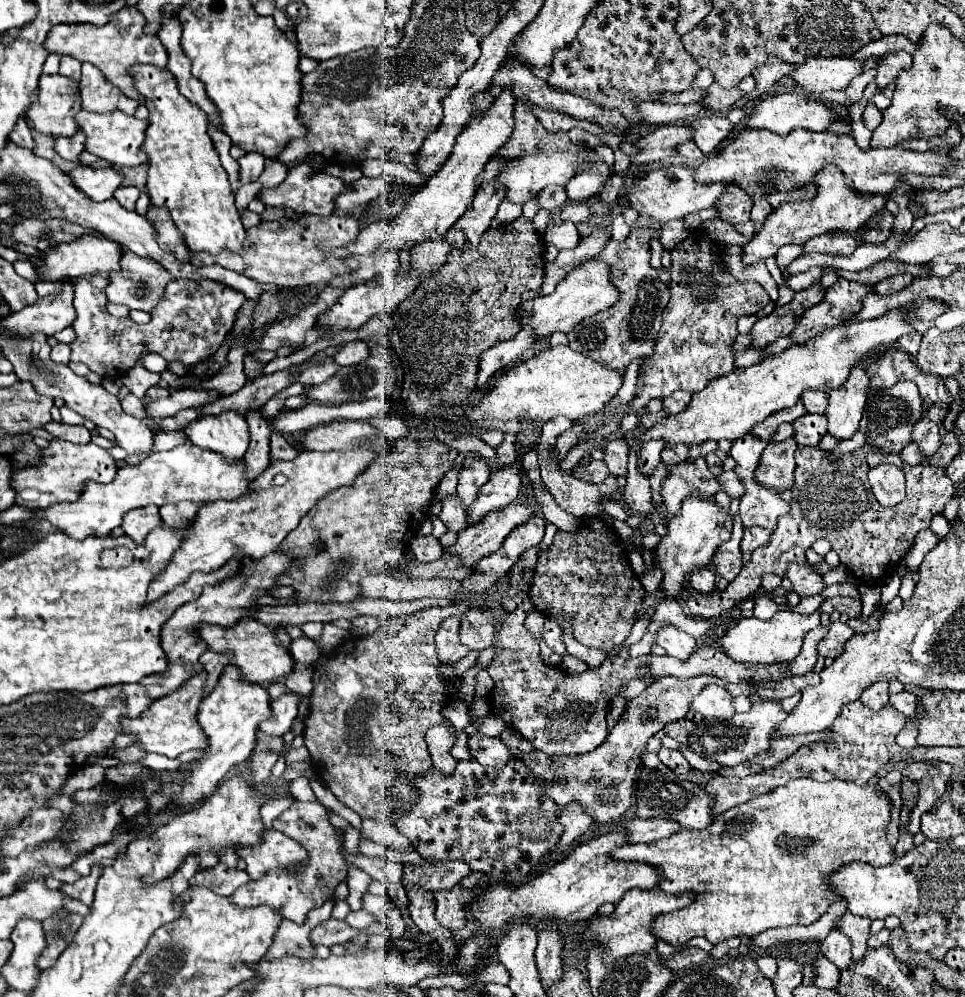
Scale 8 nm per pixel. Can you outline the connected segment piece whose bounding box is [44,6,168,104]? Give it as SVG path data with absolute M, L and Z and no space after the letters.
M130 6L130 8L122 8L120 12L116 12L110 18L110 22L104 26L96 26L90 22L68 24L68 26L58 24L48 32L48 38L44 40L44 48L48 52L58 52L62 56L70 54L70 56L78 58L80 62L94 64L126 96L144 104L146 100L142 100L142 94L134 88L134 78L128 74L130 68L134 64L152 64L156 68L166 68L166 64L168 64L166 48L162 48L162 42L158 40L158 36L146 34L144 26L146 26L146 18L142 16L142 12L138 12L138 8L134 8L134 6Z

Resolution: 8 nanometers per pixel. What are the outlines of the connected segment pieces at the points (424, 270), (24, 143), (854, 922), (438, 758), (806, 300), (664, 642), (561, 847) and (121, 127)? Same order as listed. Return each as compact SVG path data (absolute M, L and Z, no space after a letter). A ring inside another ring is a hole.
M442 236L442 240L426 240L412 248L410 264L414 270L420 272L422 280L426 280L432 274L432 270L436 270L446 262L448 252L450 252L450 244L446 236Z
M20 118L20 120L18 120L18 126L16 126L14 132L10 134L10 140L12 140L18 148L30 148L30 150L34 150L34 140L32 140L30 128L28 128L28 124L26 124L26 118Z
M846 912L840 918L840 930L852 938L852 959L854 962L862 960L867 949L867 940L870 937L869 930L871 920L869 918L860 918L850 912Z
M446 720L446 724L442 722L442 724L434 726L434 728L430 728L426 732L426 742L428 742L428 748L430 748L430 756L432 756L434 766L444 776L454 774L456 760L450 756L450 748L456 742L456 732L454 732L452 724Z
M812 284L806 290L796 292L788 304L776 306L776 310L772 314L768 314L766 318L760 318L754 324L754 328L750 332L754 336L752 348L764 348L770 342L778 340L780 336L788 336L796 328L804 310L818 304L818 300L822 300L822 296L824 296L822 284Z
M662 624L662 626L658 628L658 632L656 632L654 642L660 644L660 646L666 650L666 654L676 656L676 658L682 658L682 660L688 658L688 656L692 654L694 646L696 646L694 636L690 636L690 634L682 632L682 630L678 630L678 628L672 626L672 624Z
M570 804L570 808L560 814L560 824L564 830L554 852L564 852L580 834L584 834L584 830L592 824L592 818L578 804Z
M80 110L76 114L76 122L80 130L84 130L86 134L86 150L110 162L112 166L122 168L122 166L140 166L148 162L146 152L142 152L142 142L144 142L144 132L148 128L148 120L138 120L136 116L128 116L124 112L94 114L94 112Z

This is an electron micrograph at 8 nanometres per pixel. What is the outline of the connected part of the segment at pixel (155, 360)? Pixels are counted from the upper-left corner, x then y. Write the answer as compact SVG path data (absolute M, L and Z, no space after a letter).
M150 352L146 358L144 358L144 368L152 370L152 372L164 372L166 370L166 360L156 354L156 352Z

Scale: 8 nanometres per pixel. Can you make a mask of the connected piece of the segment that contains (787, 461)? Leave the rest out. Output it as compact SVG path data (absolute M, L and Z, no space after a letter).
M794 436L782 442L770 442L760 458L756 468L756 480L764 486L774 488L776 492L790 488L794 484L794 450L796 440Z

